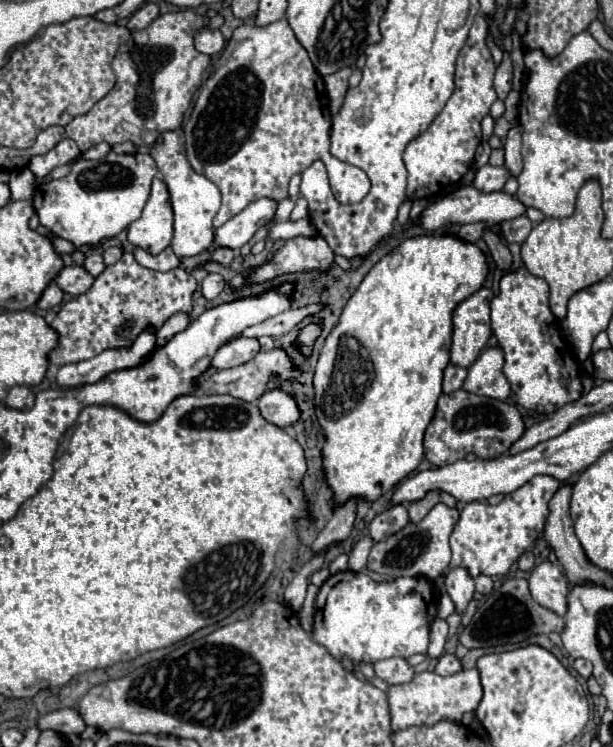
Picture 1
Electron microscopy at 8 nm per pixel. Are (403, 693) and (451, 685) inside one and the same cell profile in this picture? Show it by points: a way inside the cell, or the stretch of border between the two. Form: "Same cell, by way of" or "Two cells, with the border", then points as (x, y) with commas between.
Same cell, by way of (427, 690)

